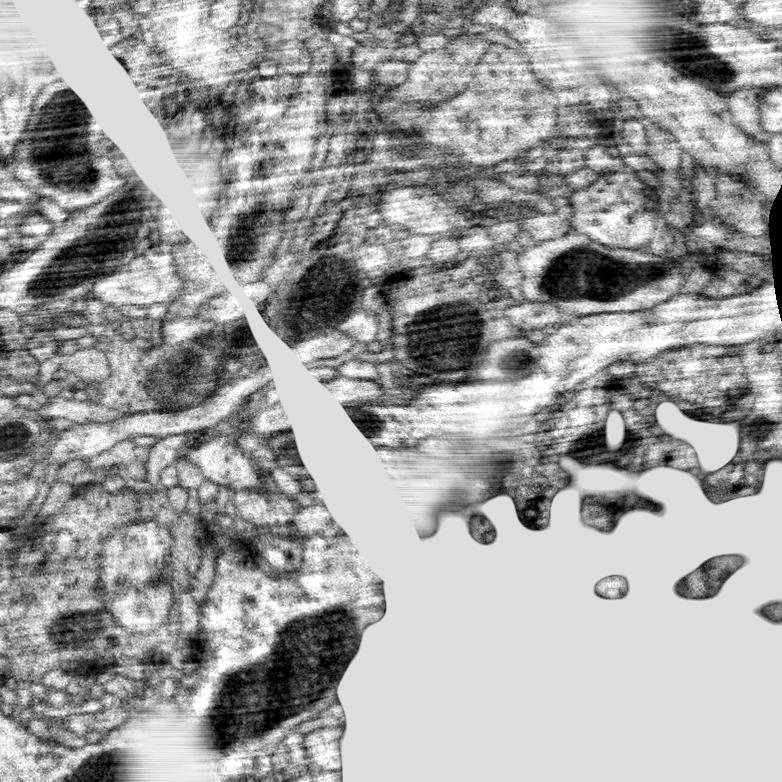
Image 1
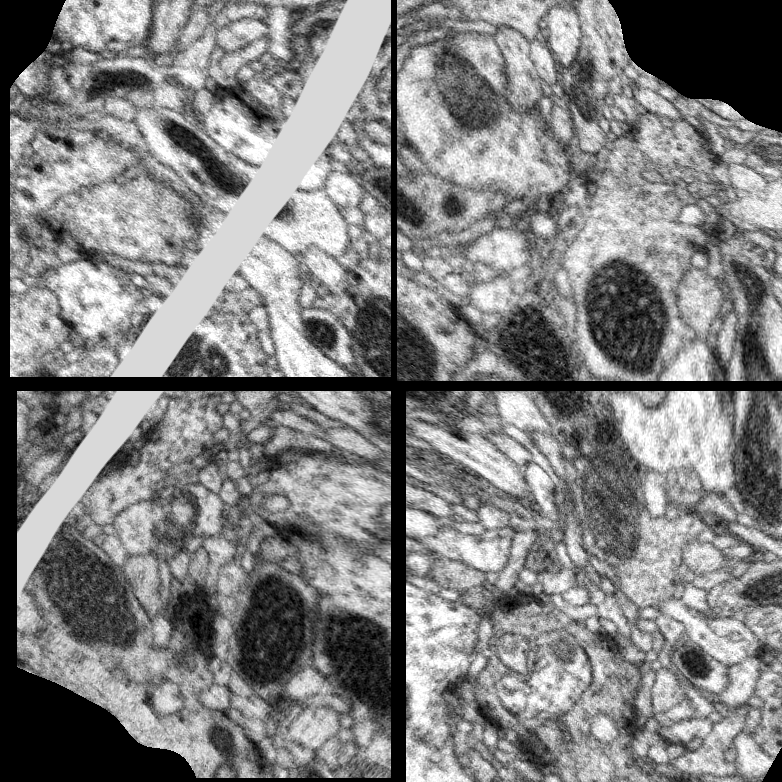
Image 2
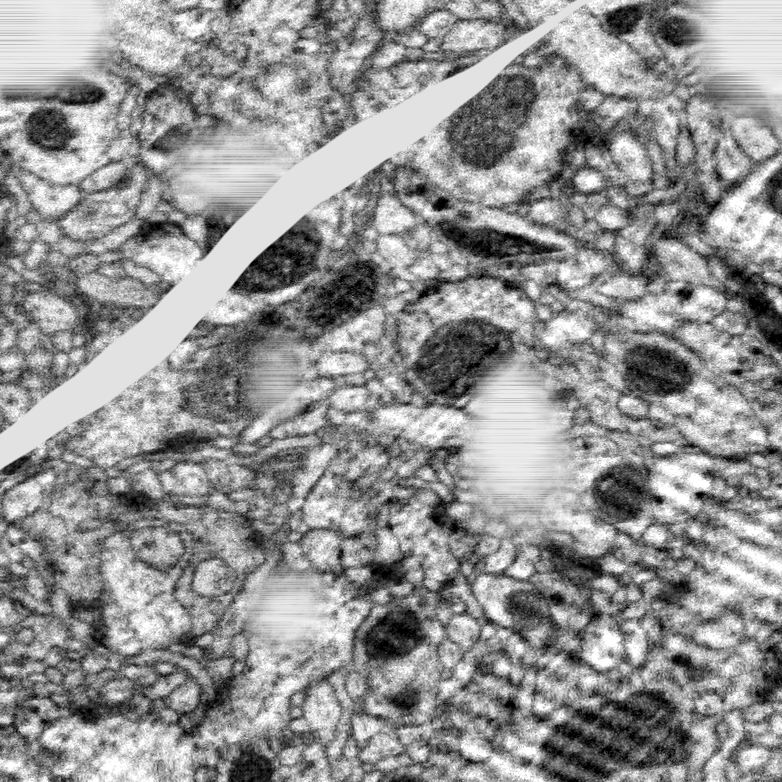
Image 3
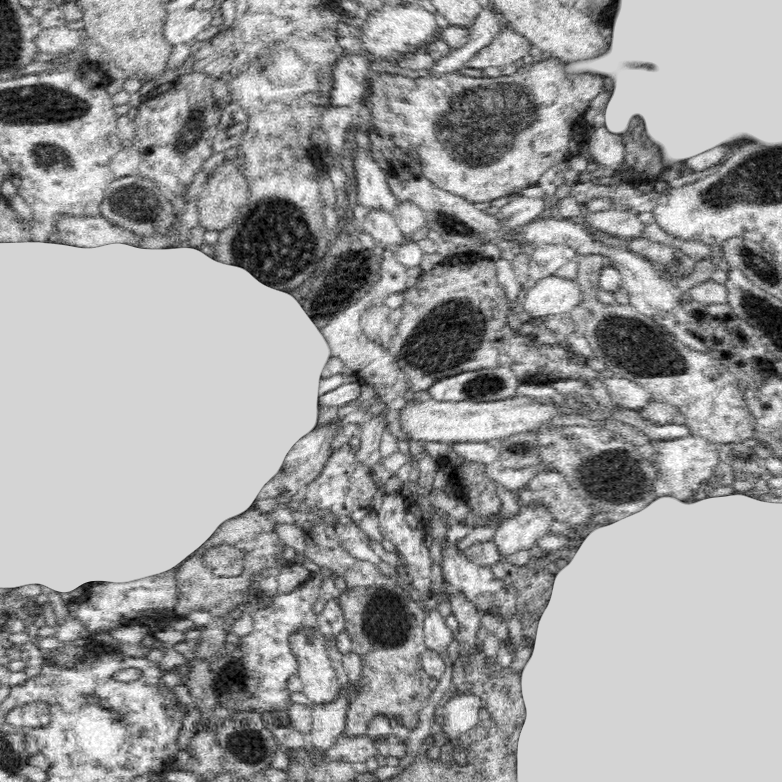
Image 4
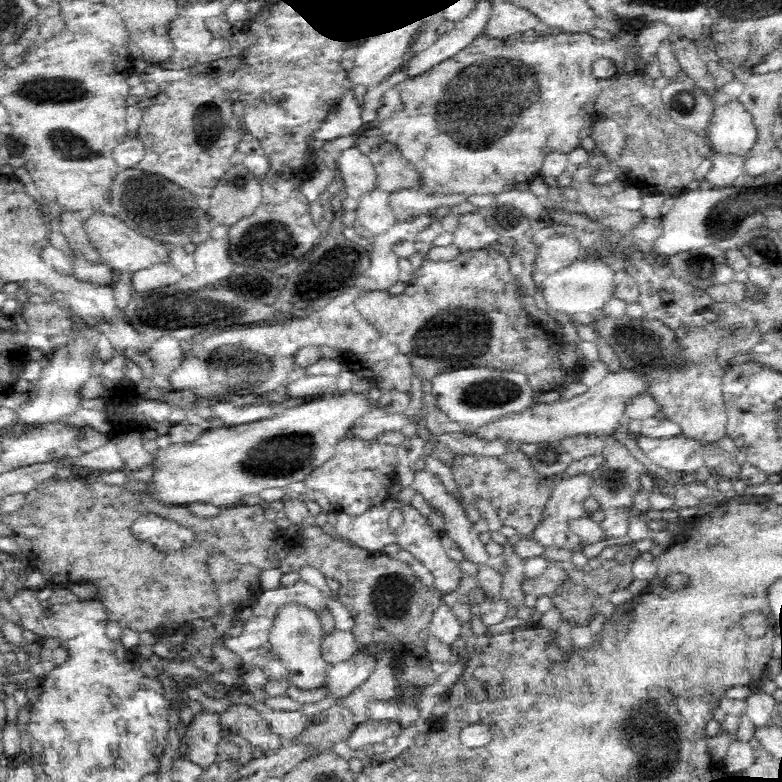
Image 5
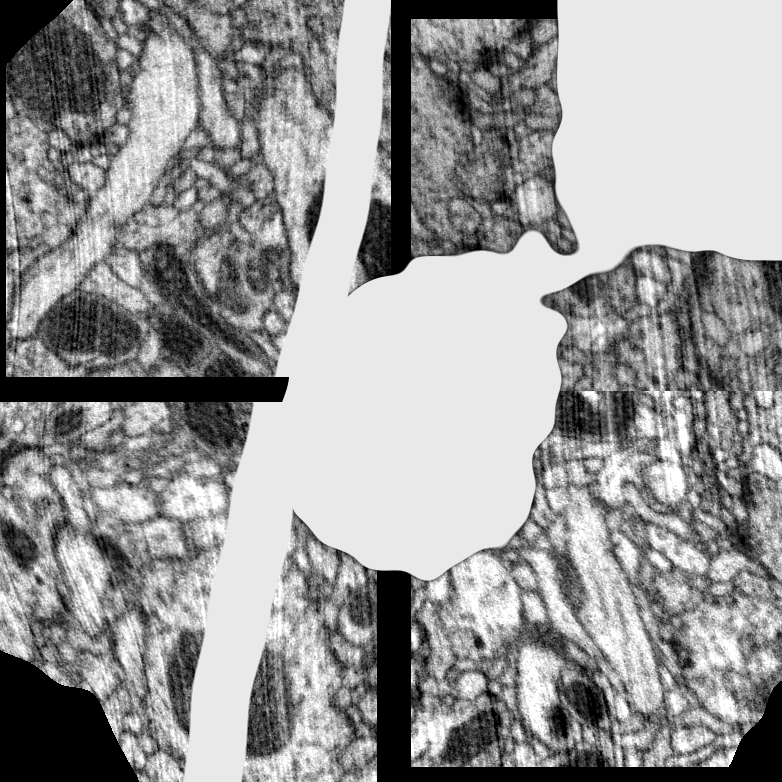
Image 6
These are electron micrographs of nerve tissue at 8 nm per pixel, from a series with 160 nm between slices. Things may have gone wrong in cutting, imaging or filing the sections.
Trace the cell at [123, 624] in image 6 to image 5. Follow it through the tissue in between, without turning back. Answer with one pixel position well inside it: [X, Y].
[449, 44]

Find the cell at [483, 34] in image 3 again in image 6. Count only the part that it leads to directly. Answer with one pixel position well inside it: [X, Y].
[164, 769]

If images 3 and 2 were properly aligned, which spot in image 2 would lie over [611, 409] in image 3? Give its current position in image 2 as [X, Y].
[243, 295]

